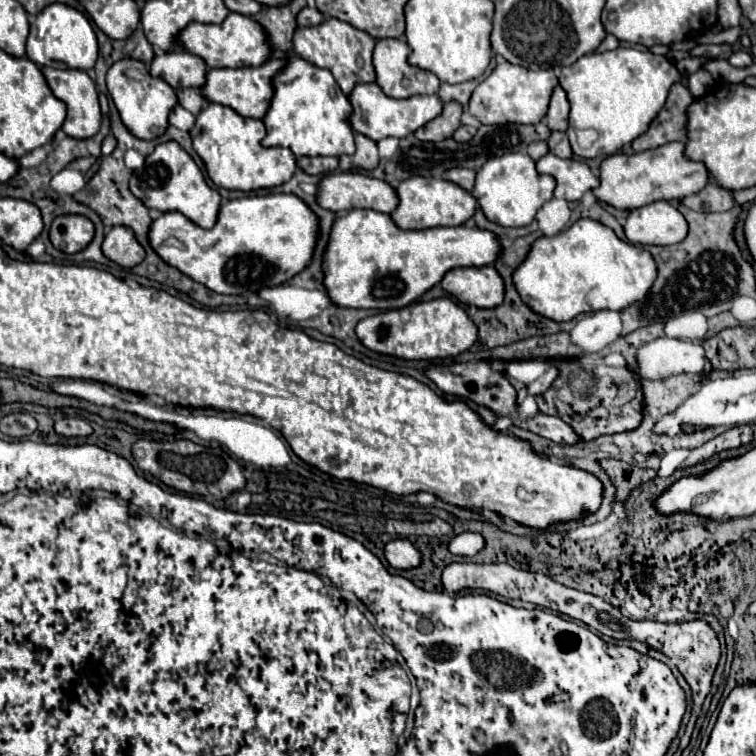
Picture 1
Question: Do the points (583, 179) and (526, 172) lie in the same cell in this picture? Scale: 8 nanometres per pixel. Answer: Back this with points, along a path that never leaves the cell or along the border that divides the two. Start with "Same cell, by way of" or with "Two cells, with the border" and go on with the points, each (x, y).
Two cells, with the border (535, 162), (536, 171), (538, 171), (538, 173), (541, 173), (542, 175), (551, 175), (556, 180), (556, 188), (554, 189), (553, 198)

